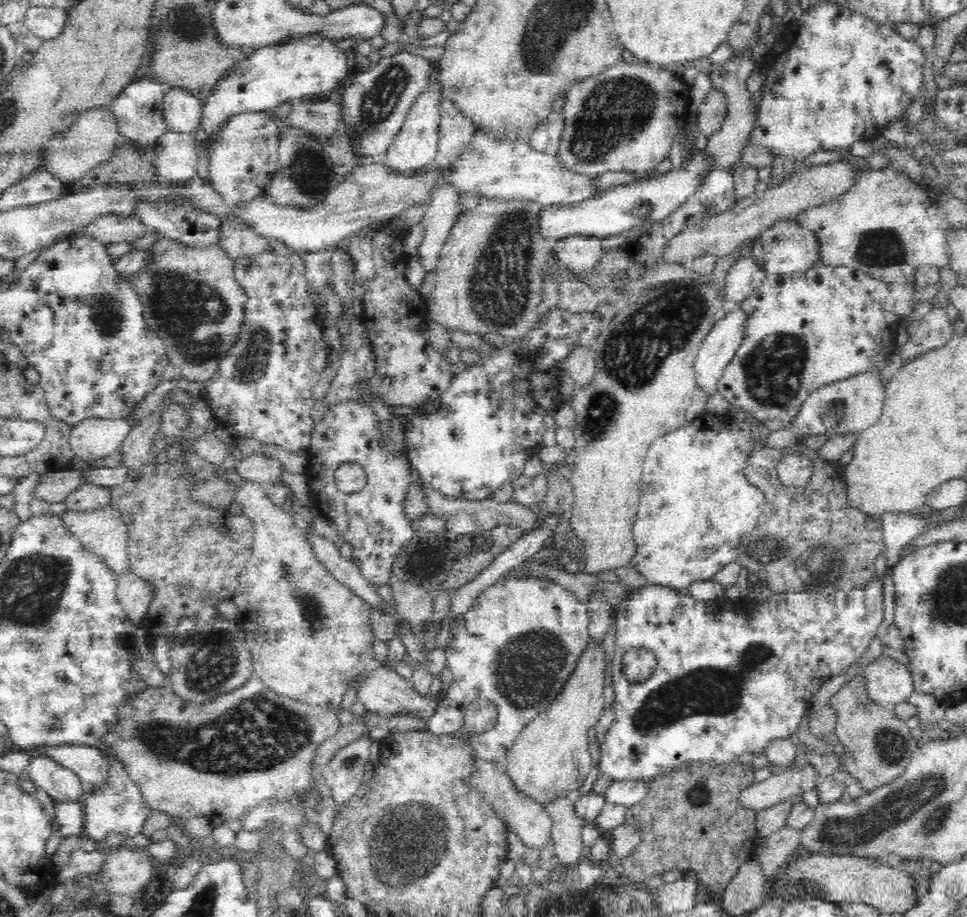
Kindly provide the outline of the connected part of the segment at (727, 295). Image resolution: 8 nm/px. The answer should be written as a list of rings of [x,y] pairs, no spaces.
[[[740,257],[725,276],[725,288],[722,297],[726,301],[739,305],[763,283],[767,274],[758,268],[758,263],[750,257]]]

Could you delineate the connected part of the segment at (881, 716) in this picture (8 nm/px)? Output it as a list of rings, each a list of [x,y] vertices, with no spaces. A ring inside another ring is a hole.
[[[863,673],[848,680],[829,703],[838,711],[835,734],[849,758],[844,769],[860,783],[863,792],[874,792],[896,782],[913,759],[913,753],[918,752],[921,746],[906,722],[896,717],[892,707],[881,706],[867,696]]]

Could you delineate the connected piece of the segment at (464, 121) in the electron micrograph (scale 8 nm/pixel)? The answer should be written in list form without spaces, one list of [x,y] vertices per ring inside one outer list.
[[[451,98],[442,101],[441,115],[441,135],[435,162],[436,165],[446,166],[458,160],[478,128],[472,118],[466,116]]]

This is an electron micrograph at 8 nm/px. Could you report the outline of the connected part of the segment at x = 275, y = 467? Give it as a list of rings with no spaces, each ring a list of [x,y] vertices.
[[[251,455],[243,457],[237,465],[237,472],[245,477],[246,481],[265,485],[267,483],[278,483],[284,474],[284,464],[264,455]]]

